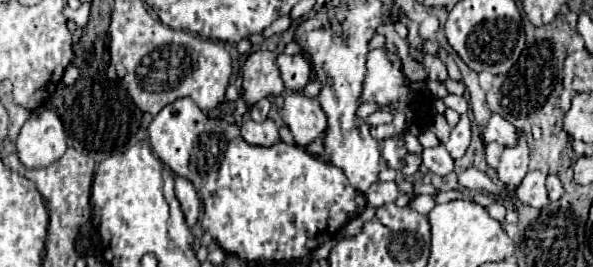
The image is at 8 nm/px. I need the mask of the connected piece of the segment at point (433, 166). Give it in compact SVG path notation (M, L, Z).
M435 146L435 148L423 148L421 152L423 162L427 166L429 172L439 174L439 176L447 176L449 172L453 172L453 158L447 154L445 146Z

